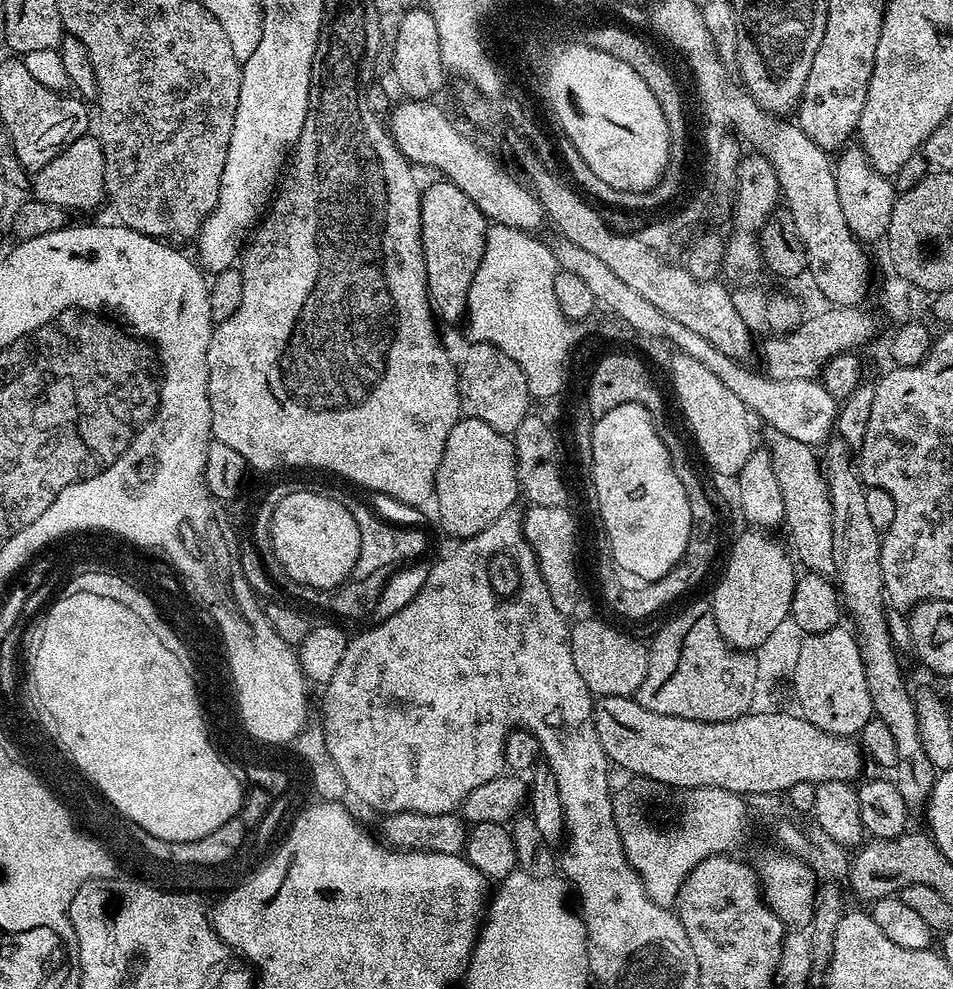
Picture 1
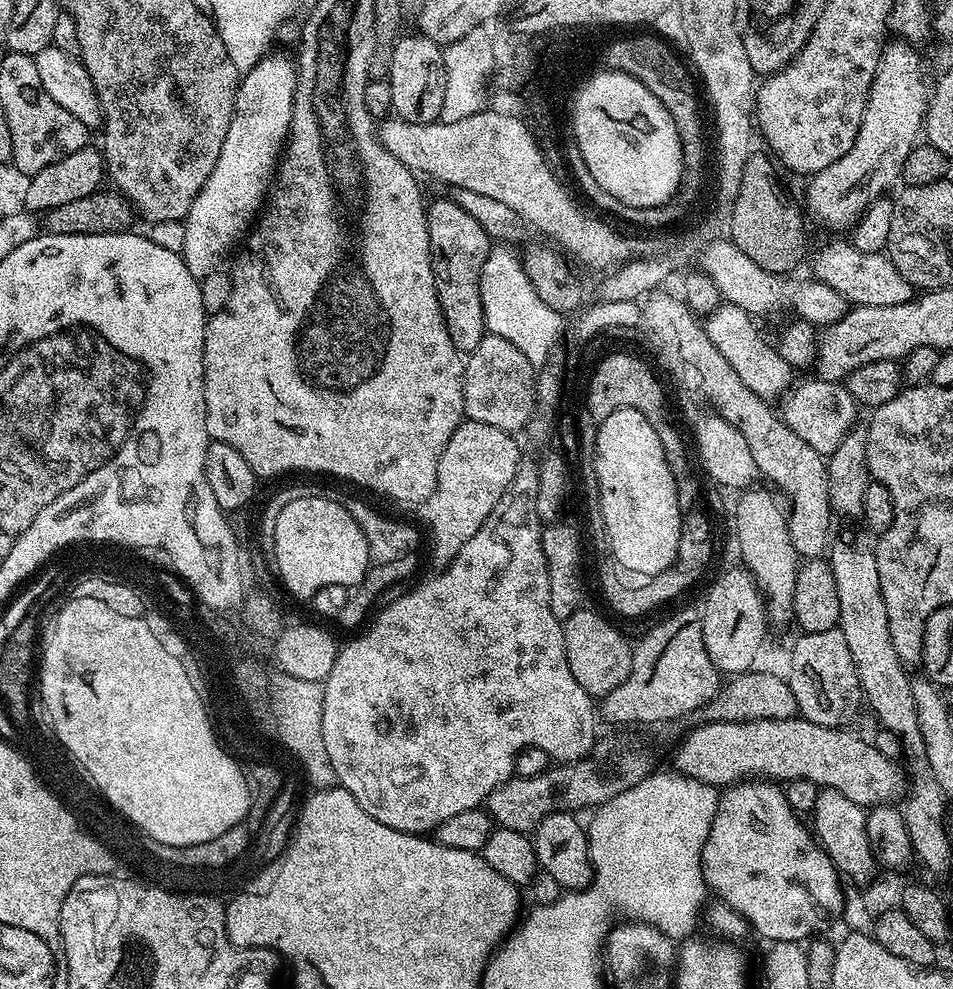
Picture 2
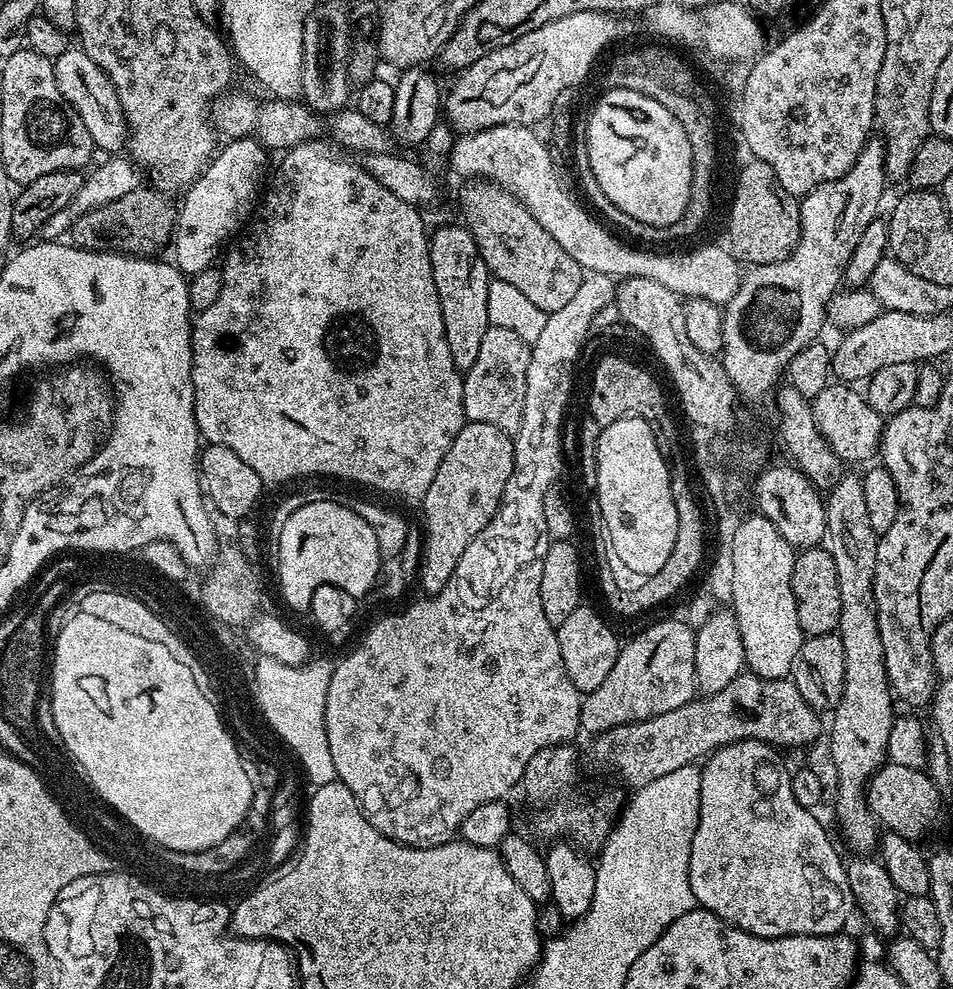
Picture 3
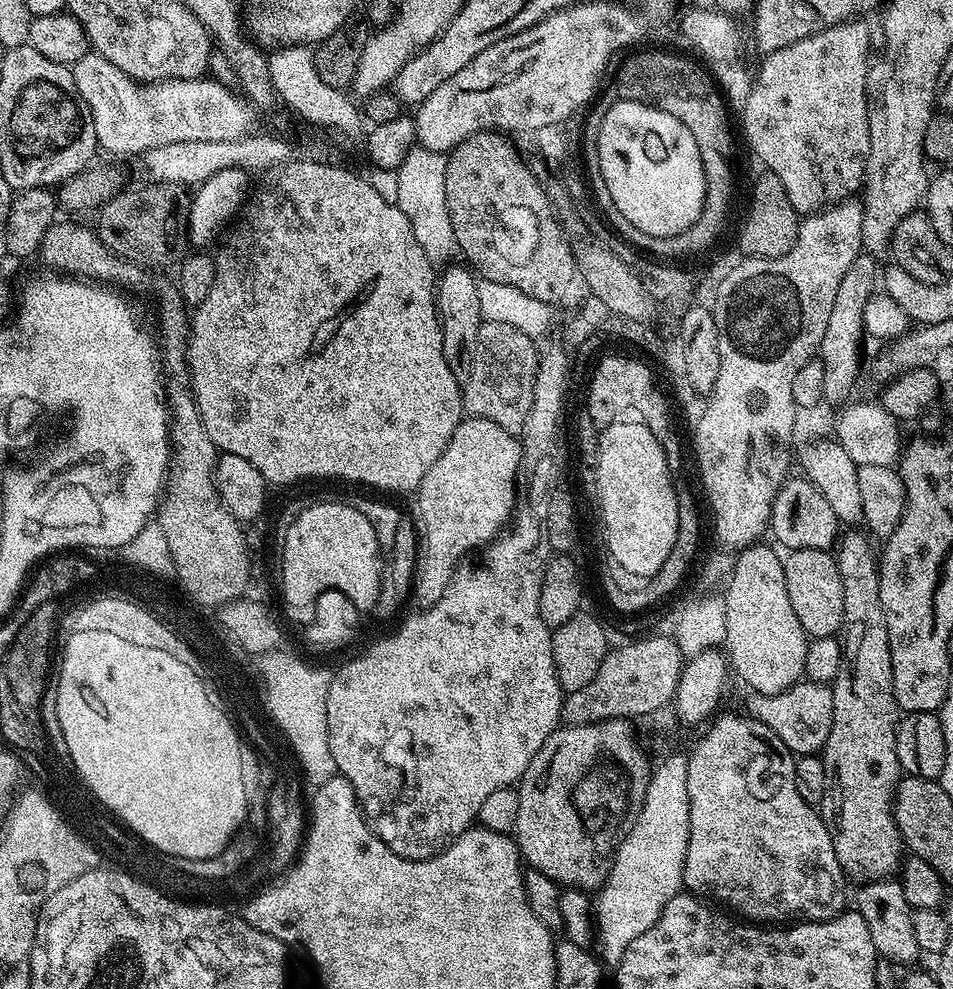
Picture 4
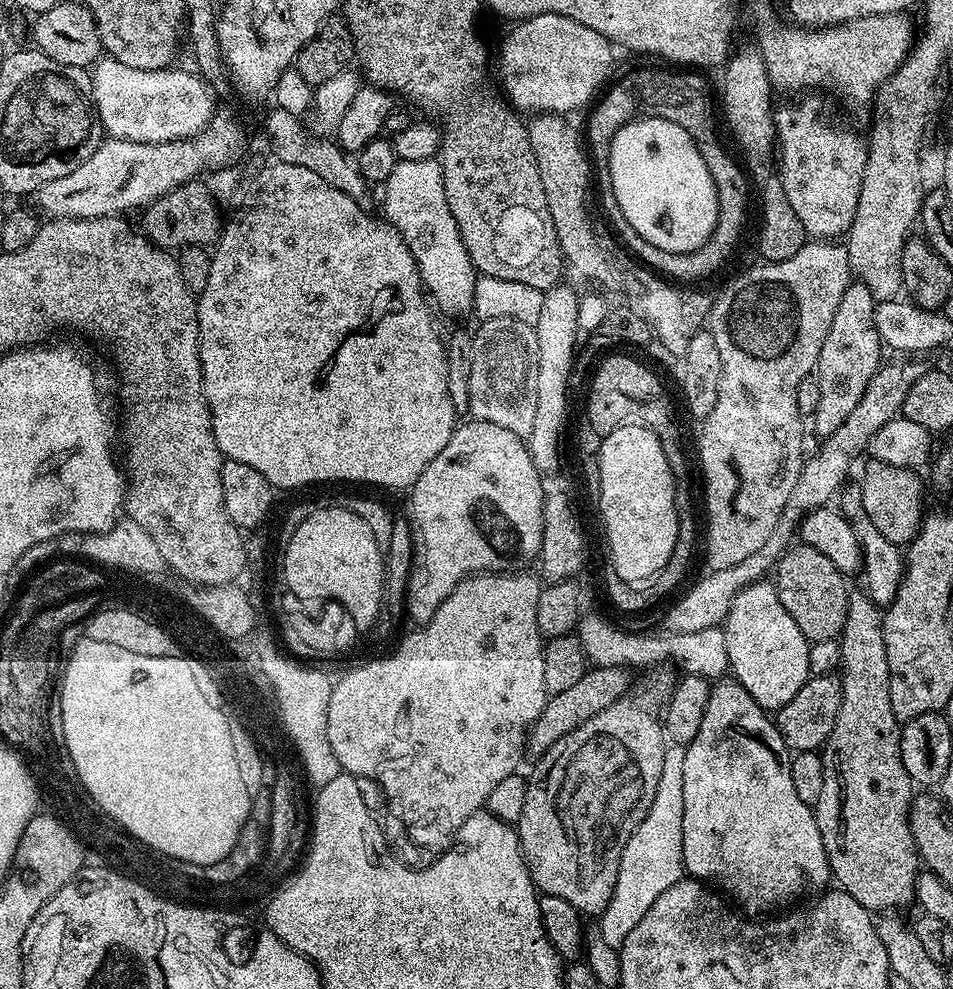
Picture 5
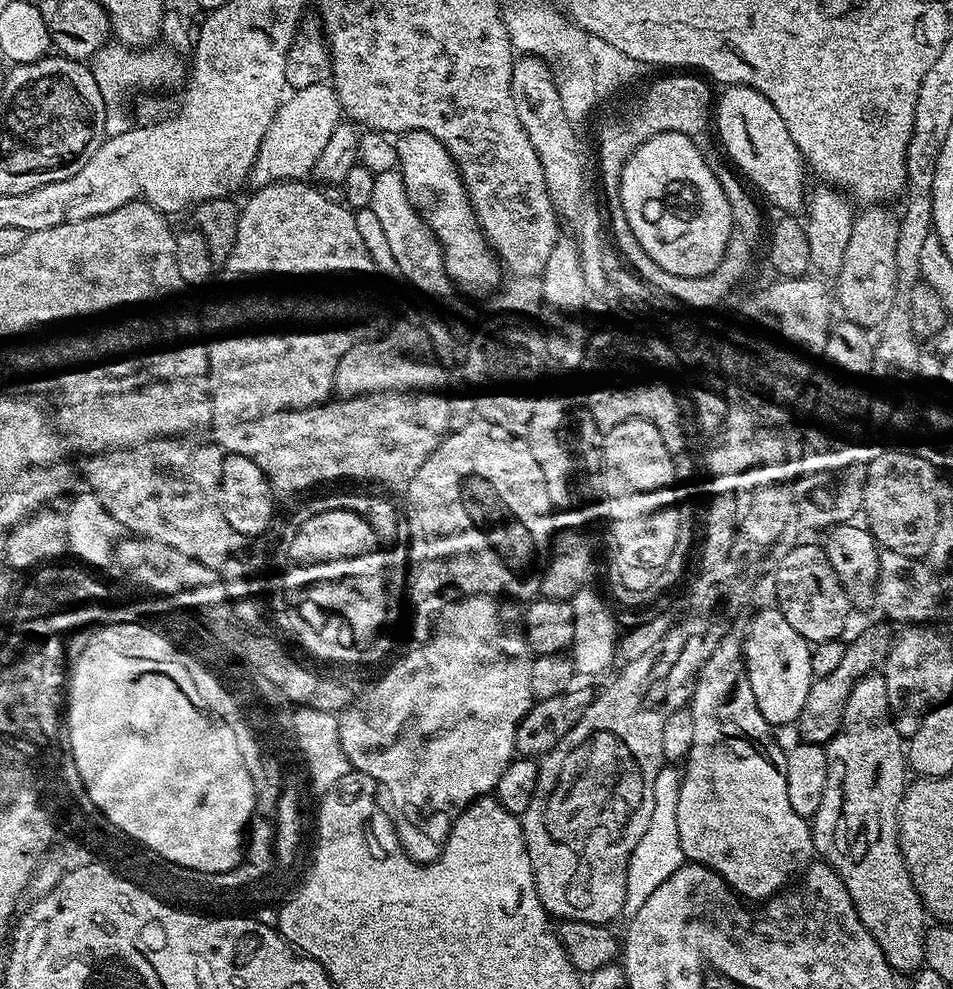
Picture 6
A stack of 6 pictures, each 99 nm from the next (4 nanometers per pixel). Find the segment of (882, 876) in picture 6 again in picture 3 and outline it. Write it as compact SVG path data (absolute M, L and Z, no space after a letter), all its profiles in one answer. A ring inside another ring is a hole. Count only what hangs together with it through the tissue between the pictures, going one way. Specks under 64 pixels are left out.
M841 475L834 487L827 489L826 530L824 540L828 552L834 558L834 570L838 570L838 594L842 594L842 614L838 635L842 650L846 654L846 678L842 698L831 713L832 733L828 736L828 752L832 755L832 768L836 771L836 820L840 823L840 832L844 840L853 848L853 853L868 854L878 844L878 821L868 809L866 789L873 774L888 760L890 726L894 719L892 704L894 697L888 685L886 662L882 654L882 634L878 630L878 614L874 598L874 566L878 562L878 533L870 526L870 517L866 515L866 501L862 494L860 476Z

